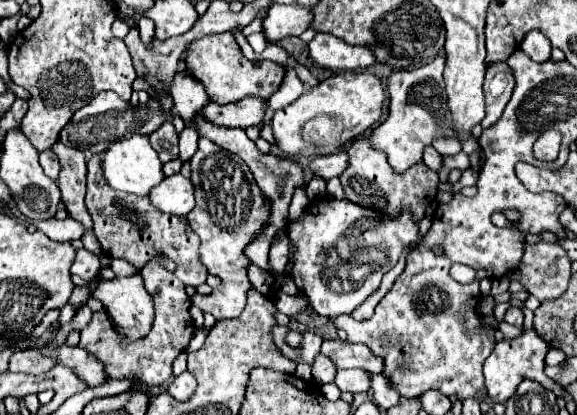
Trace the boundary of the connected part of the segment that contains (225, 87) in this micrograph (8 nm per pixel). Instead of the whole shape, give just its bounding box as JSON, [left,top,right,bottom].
[186,32,286,104]

